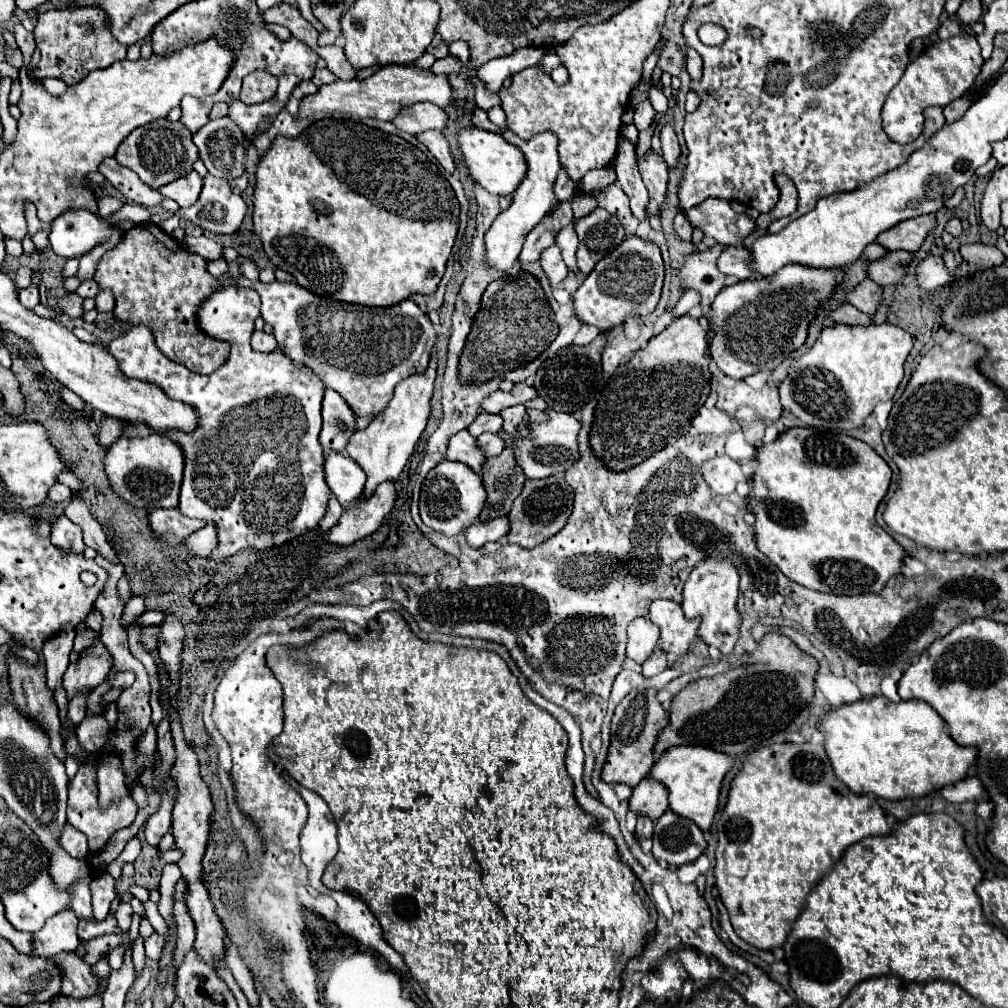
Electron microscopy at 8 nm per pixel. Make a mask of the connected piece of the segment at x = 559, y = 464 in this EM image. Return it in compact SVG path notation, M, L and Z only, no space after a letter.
M552 409L546 411L550 415L548 423L530 423L532 433L526 439L518 439L516 443L516 461L522 465L522 471L528 479L544 479L550 475L564 475L572 463L578 461L578 431L582 423L568 415L568 413L556 413Z

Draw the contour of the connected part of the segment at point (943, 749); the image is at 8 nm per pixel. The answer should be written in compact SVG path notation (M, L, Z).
M878 695L872 699L862 699L852 705L830 709L820 723L820 731L826 737L826 753L832 761L836 777L846 783L858 795L876 795L882 799L908 799L926 797L940 791L946 785L954 785L966 779L968 769L976 763L978 749L956 745L946 729L946 723L934 709L918 699L892 703L890 699Z

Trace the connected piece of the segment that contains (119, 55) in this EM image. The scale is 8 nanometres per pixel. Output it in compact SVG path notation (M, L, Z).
M74 7L74 9L48 9L38 15L34 29L36 49L40 51L40 61L32 69L34 79L54 77L62 79L66 85L78 83L92 69L106 69L114 61L126 59L126 45L110 33L108 15L98 7Z

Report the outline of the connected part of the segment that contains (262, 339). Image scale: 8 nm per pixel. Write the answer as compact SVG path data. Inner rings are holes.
M254 331L254 335L252 335L252 349L260 351L260 353L270 353L270 351L276 351L278 345L276 345L274 335L268 335L264 331Z

